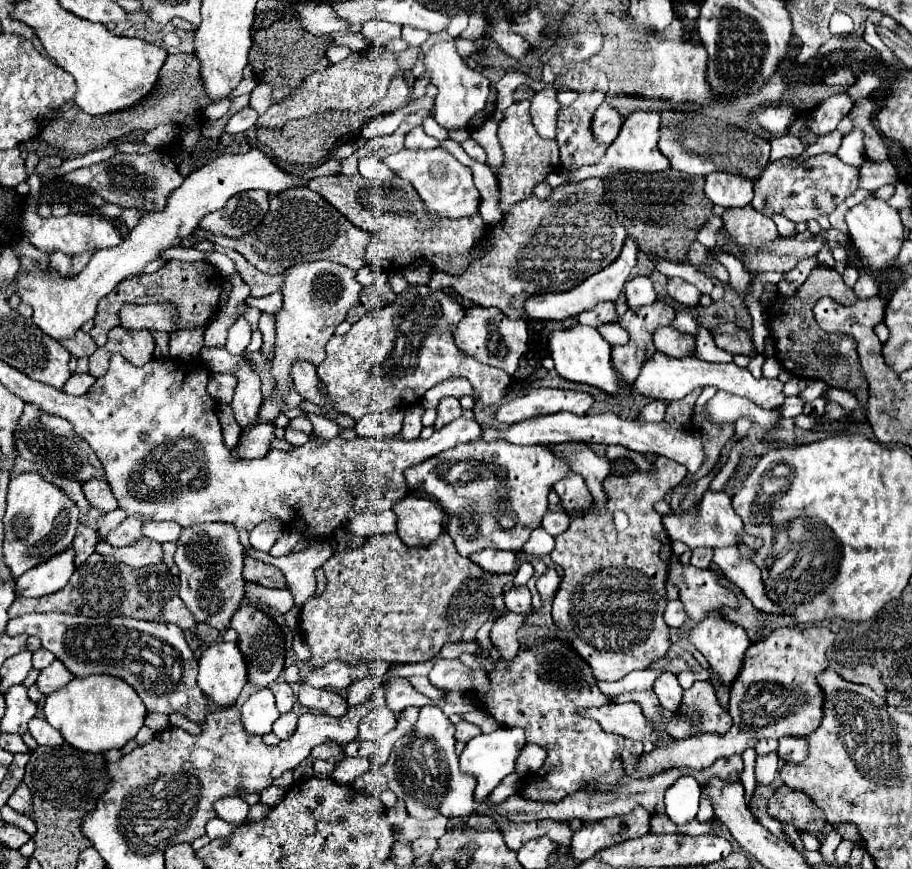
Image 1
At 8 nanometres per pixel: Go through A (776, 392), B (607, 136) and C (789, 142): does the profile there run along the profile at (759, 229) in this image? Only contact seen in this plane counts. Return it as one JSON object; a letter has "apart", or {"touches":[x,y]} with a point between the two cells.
{"A":"apart","B":"apart","C":"apart"}

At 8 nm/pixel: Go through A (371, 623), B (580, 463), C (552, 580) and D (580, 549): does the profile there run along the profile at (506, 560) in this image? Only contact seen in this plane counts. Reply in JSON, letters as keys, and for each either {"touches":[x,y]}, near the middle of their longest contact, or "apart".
{"A":{"touches":[477,565]},"B":"apart","C":"apart","D":"apart"}

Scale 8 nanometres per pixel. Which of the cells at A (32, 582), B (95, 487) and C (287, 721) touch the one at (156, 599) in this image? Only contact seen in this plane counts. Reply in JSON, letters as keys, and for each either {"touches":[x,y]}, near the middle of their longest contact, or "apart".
{"A":{"touches":[48,594]},"B":"apart","C":"apart"}

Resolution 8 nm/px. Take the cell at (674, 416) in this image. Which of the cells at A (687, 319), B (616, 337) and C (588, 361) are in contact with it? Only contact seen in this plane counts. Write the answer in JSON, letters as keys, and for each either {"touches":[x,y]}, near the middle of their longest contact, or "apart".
{"A":"apart","B":"apart","C":"apart"}

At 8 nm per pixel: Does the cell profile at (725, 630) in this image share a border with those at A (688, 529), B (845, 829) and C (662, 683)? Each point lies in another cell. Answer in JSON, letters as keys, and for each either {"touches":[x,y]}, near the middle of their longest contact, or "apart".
{"A":"apart","B":"apart","C":"apart"}

